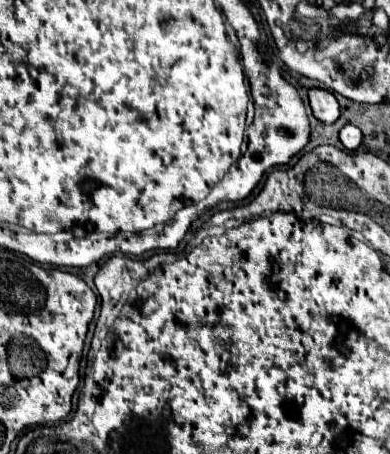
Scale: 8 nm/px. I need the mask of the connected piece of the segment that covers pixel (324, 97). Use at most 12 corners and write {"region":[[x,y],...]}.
{"region":[[310,89],[310,109],[318,121],[334,123],[340,105],[330,91]]}

